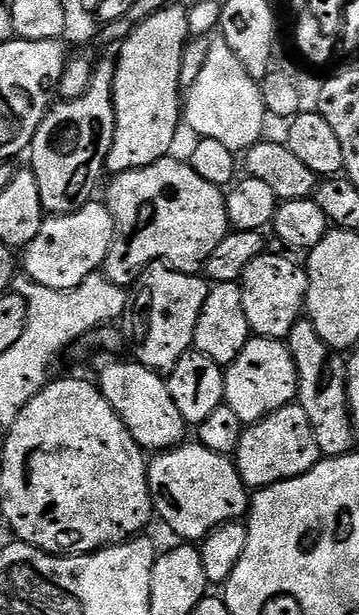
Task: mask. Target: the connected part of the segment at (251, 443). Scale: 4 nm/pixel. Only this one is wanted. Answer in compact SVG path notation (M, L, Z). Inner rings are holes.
M298 404L278 408L260 422L251 423L245 429L234 455L240 478L253 491L302 476L310 472L310 468L314 468L321 458L318 440L314 440L314 428L310 428L310 419Z

